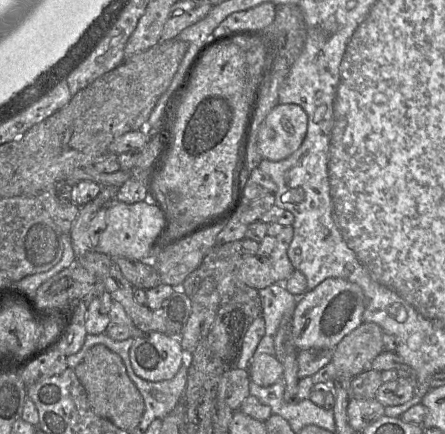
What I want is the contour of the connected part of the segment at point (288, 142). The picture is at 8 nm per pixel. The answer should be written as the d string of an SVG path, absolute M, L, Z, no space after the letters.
M277 104L258 132L258 150L263 159L281 161L298 150L305 139L308 116L296 104Z

